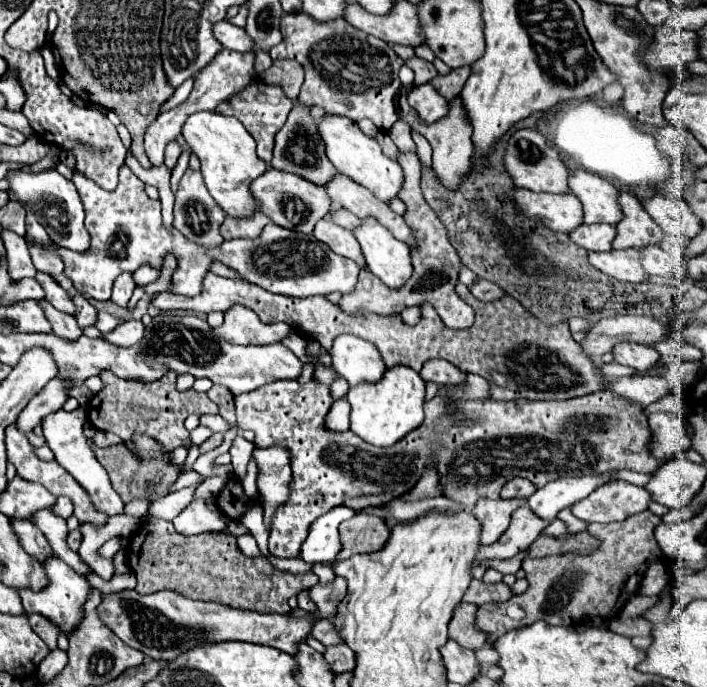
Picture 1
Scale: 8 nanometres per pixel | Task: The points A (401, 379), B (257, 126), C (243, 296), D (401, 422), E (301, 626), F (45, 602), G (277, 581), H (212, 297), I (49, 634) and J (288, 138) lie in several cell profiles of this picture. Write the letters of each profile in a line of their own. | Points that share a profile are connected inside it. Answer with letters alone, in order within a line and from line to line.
A D
B
C H
E
F
G
I
J

